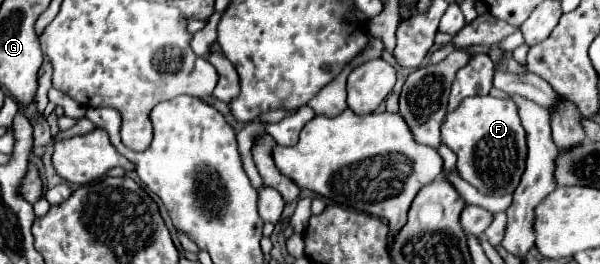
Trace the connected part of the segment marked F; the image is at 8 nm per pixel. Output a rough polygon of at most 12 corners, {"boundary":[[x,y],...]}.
{"boundary":[[470,96],[442,142],[486,196],[512,194],[526,134],[514,100]]}

